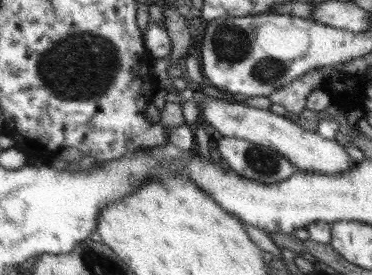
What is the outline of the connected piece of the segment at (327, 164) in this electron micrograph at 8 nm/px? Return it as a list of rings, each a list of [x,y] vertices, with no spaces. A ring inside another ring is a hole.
[[[206,97],[203,104],[199,105],[199,112],[200,116],[216,128],[223,137],[245,139],[255,144],[272,147],[291,162],[291,165],[295,165],[298,171],[337,175],[345,173],[355,165],[355,161],[347,155],[344,144],[301,128],[287,117],[273,114],[269,109],[261,110],[241,102],[226,102],[219,98]]]

